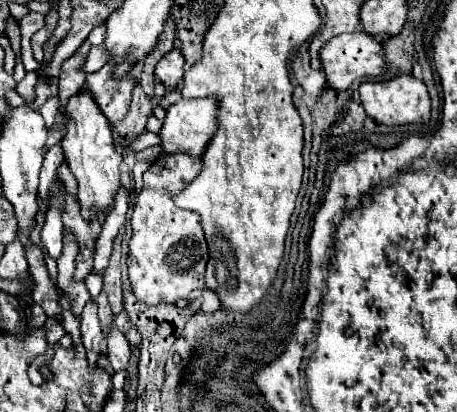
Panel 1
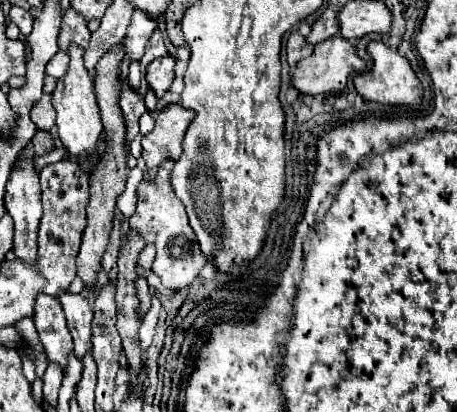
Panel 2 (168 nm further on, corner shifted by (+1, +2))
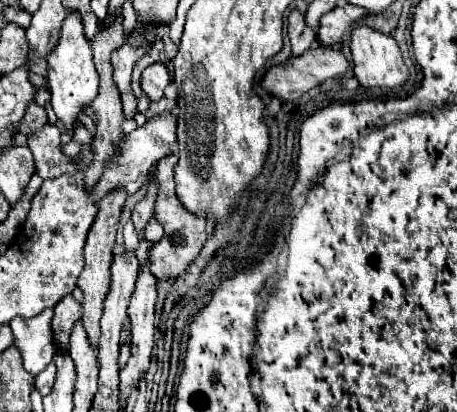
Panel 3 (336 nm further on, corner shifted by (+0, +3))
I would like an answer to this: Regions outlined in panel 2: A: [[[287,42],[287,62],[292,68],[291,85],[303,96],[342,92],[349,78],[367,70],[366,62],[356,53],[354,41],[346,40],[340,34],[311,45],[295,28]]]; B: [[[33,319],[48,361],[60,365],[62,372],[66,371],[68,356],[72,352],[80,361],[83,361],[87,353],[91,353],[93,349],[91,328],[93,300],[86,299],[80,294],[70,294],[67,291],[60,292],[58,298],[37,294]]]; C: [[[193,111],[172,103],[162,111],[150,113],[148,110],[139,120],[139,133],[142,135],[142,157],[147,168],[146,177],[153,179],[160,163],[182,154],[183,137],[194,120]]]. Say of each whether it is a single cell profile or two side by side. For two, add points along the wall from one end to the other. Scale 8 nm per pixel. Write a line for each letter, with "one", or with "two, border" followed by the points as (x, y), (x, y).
A: two, border (313, 45), (310, 54), (302, 58), (292, 69)
B: two, border (58, 298), (67, 329), (72, 339), (73, 351)
C: two, border (154, 113), (153, 127), (146, 134), (142, 135)

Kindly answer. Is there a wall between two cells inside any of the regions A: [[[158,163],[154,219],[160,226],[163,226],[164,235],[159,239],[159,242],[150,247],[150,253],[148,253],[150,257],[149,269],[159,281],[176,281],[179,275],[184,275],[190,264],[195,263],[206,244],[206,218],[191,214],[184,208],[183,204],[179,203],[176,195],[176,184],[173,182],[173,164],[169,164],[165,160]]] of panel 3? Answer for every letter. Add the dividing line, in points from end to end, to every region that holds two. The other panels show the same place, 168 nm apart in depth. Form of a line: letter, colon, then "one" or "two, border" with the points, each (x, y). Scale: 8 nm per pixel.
A: one

